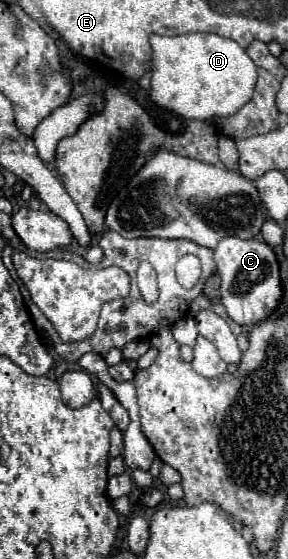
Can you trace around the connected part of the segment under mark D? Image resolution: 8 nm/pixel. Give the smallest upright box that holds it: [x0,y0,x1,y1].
[151,32,257,120]

